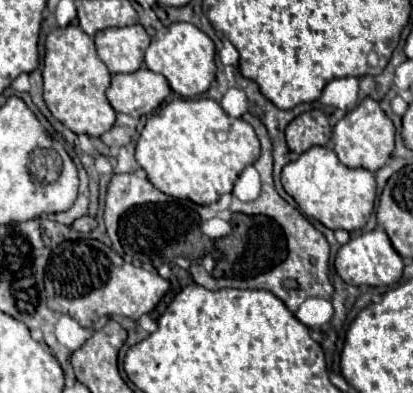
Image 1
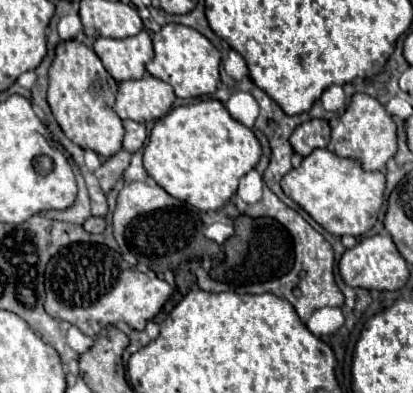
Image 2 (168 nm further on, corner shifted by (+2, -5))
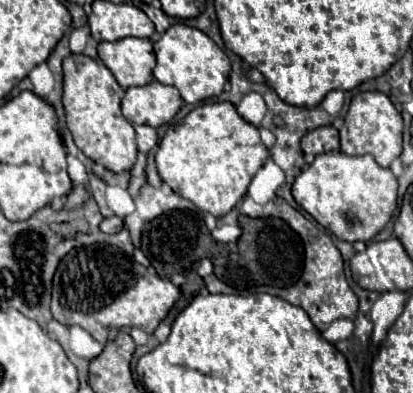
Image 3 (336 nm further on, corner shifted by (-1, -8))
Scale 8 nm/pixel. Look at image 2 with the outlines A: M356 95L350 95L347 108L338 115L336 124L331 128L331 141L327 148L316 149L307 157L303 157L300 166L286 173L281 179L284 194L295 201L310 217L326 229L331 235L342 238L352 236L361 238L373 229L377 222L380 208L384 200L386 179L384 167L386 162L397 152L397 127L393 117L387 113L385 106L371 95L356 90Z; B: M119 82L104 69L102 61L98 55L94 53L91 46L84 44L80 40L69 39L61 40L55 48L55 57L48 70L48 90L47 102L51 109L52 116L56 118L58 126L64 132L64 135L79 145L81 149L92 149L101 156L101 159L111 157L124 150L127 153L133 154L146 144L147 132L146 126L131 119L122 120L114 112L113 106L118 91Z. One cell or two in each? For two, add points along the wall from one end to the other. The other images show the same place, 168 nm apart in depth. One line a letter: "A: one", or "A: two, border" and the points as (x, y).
A: two, border (327, 147), (339, 156), (355, 160), (366, 171), (380, 170), (382, 172)
B: two, border (123, 120), (123, 135), (122, 149)

